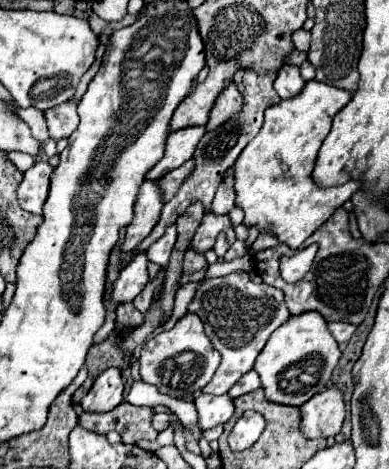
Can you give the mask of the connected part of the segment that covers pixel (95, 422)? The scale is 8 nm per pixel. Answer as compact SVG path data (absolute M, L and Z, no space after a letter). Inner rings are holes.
M124 400L110 412L82 412L78 424L96 434L116 430L124 444L136 444L138 440L156 440L158 432L152 428L154 414L156 410L150 406L134 406Z

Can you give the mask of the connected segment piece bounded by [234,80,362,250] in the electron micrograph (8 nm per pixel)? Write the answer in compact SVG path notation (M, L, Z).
M310 80L306 82L304 90L294 96L292 100L282 100L276 106L270 106L264 112L264 124L258 132L258 136L242 150L242 154L238 156L236 164L234 164L234 176L236 176L236 206L240 206L244 210L244 224L252 226L258 224L260 230L274 230L274 234L278 236L280 242L288 244L292 250L298 250L304 240L318 228L322 226L336 208L340 208L346 200L350 200L350 196L354 192L358 192L362 188L362 180L350 180L346 184L340 186L320 186L316 184L316 180L312 178L314 172L314 162L318 156L318 150L324 142L324 138L328 136L328 128L332 124L334 114L344 108L348 104L348 100L352 98L350 92L344 92L342 88L332 88L330 84L320 84L318 80Z

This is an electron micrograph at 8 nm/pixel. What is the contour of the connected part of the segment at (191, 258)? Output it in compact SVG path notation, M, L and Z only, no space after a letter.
M188 248L186 256L184 256L184 274L194 274L206 266L208 266L206 258L202 254L196 254L192 248Z

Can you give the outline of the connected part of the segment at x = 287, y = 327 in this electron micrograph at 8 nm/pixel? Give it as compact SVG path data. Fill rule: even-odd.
M302 312L298 316L290 316L284 326L272 332L268 344L264 346L264 352L260 352L254 364L254 370L260 374L262 388L268 400L278 404L302 406L306 400L326 388L338 360L340 348L328 332L328 322L318 312ZM308 358L314 358L316 366L298 366Z

